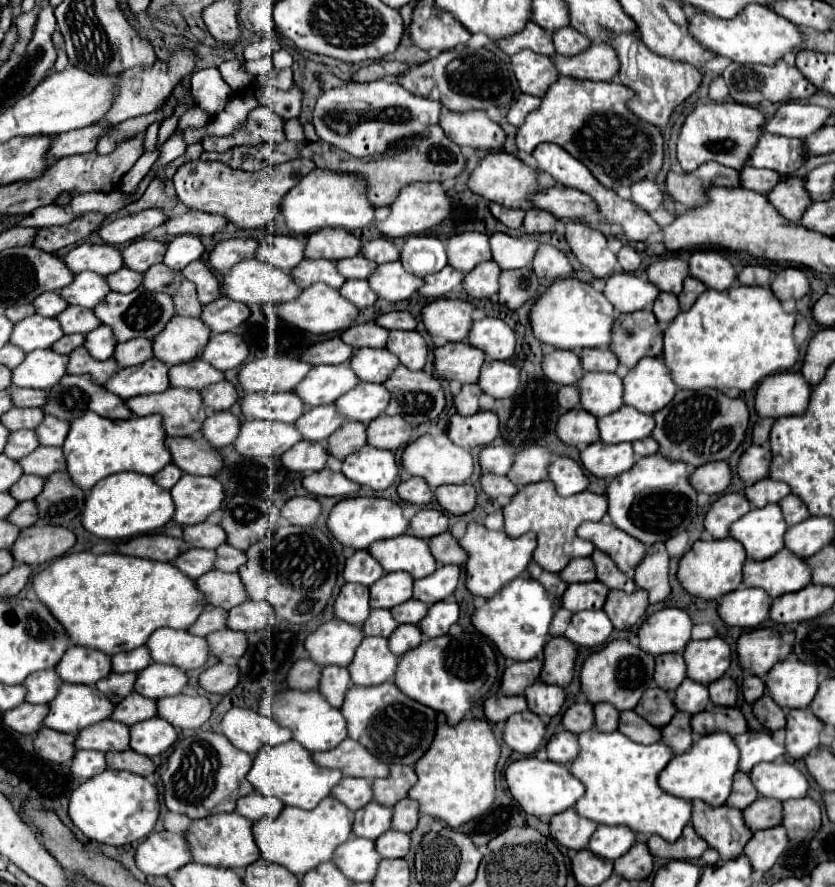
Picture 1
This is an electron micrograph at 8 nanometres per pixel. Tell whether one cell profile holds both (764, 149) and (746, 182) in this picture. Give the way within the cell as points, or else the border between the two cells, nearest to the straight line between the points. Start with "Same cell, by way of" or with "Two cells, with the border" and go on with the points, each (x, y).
Two cells, with the border (746, 165), (758, 169), (774, 170), (775, 172), (778, 172), (782, 177)

